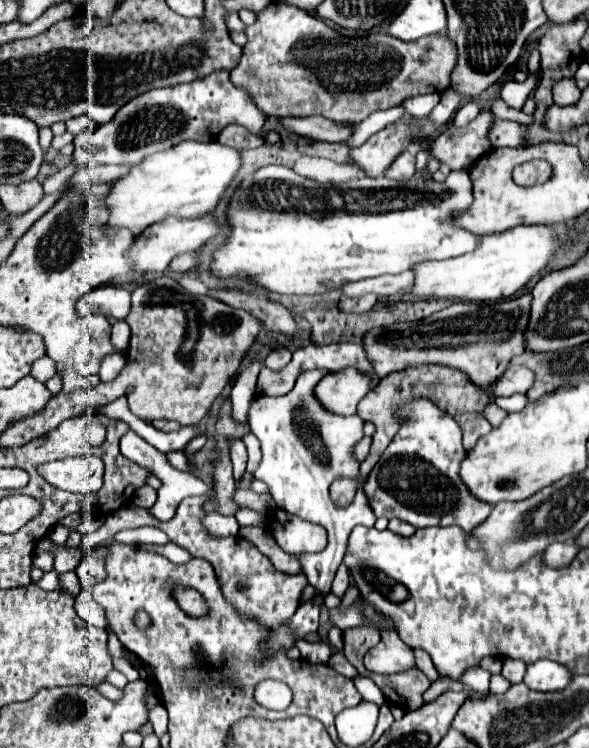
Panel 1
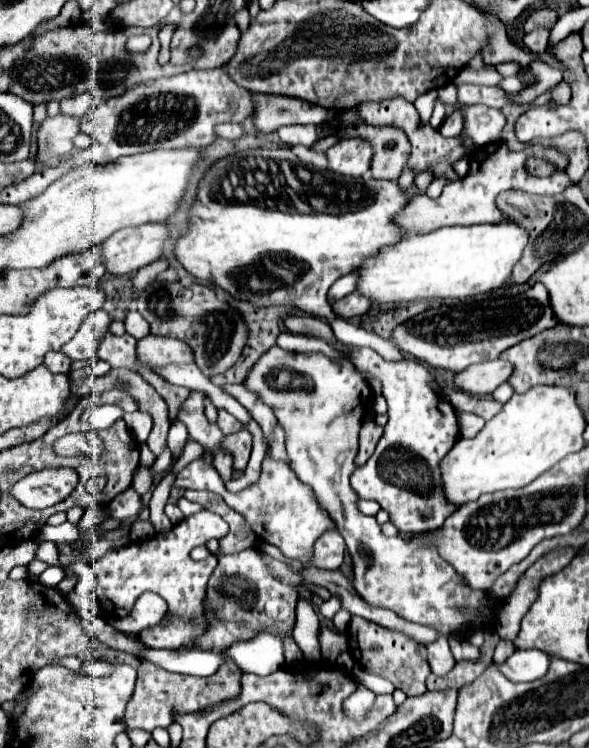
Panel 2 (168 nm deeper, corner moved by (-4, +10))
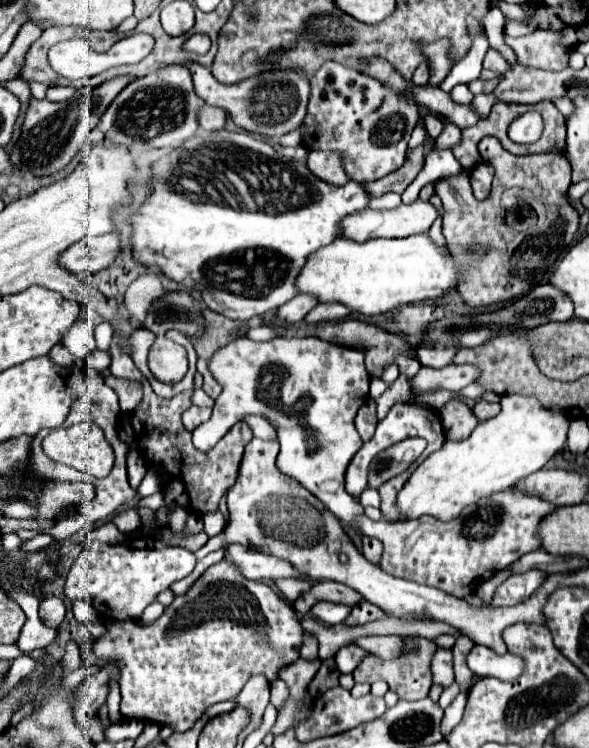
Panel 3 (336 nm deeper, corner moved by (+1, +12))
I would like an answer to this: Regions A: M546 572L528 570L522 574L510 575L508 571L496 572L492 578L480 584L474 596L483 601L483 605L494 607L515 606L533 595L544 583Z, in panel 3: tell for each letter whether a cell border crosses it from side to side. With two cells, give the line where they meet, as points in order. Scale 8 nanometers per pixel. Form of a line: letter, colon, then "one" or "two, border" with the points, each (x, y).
A: two, border (510, 575), (494, 590), (491, 598), (492, 604)

